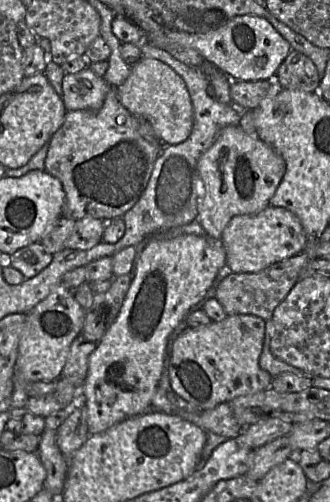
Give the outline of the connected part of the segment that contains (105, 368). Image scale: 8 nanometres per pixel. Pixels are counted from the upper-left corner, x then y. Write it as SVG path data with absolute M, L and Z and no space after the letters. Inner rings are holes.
M152 233L135 247L131 284L114 323L106 331L88 360L88 372L78 396L87 411L87 424L92 435L141 415L151 408L151 401L167 364L169 344L175 328L206 295L215 280L217 285L226 270L226 252L221 239L194 234Z

